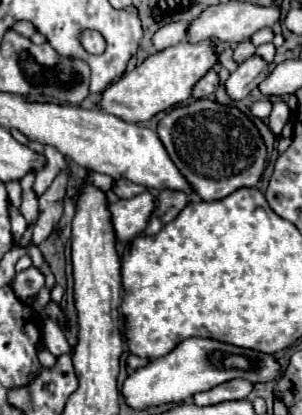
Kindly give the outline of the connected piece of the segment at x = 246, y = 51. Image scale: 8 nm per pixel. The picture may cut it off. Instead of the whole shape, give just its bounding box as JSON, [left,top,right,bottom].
[232,41,256,65]

